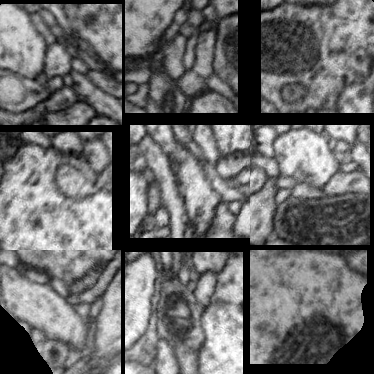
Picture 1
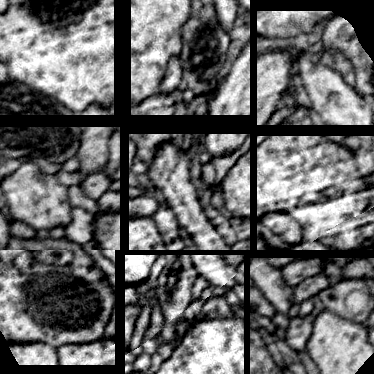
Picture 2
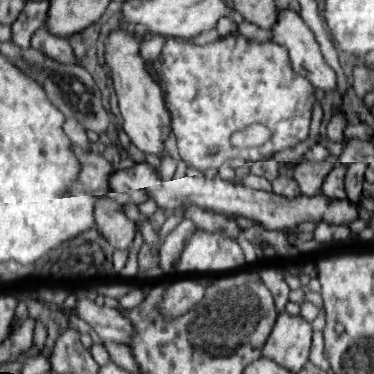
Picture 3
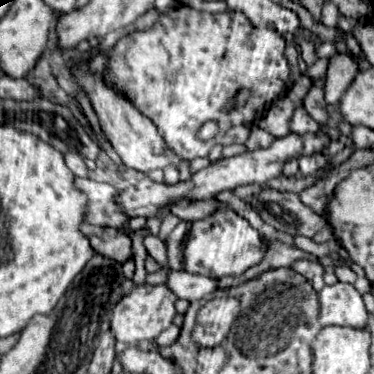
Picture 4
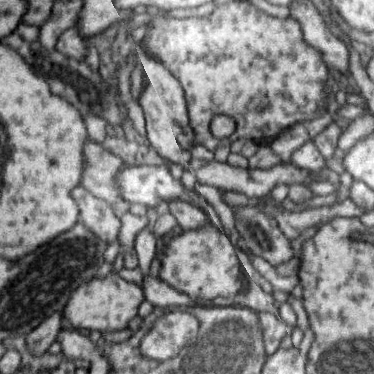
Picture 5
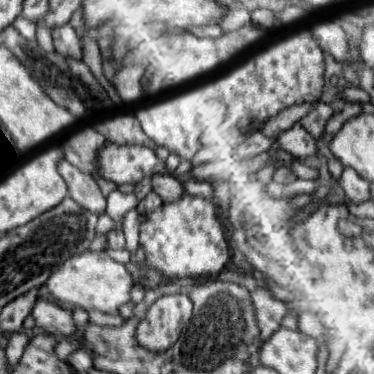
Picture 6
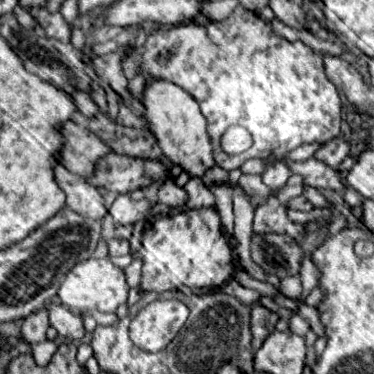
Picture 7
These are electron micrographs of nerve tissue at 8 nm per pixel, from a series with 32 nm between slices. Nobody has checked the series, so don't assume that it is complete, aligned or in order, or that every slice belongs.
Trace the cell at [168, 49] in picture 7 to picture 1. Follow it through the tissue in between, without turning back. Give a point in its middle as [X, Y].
[38, 231]

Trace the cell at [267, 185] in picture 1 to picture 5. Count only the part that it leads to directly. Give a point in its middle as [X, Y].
[100, 218]

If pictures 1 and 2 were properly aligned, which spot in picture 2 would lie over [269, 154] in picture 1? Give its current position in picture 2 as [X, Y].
[78, 210]

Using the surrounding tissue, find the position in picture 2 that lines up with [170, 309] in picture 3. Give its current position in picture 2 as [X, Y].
[35, 252]

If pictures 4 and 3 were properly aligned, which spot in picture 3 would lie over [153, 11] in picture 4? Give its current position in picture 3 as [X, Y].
[210, 30]

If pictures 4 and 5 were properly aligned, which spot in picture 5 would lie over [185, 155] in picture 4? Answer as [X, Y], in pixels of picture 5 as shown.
[194, 134]

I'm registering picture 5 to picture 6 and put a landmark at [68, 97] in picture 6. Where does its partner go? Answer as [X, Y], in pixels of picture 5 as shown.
[63, 87]

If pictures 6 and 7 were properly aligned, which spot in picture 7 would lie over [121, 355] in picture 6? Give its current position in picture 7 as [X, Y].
[119, 353]

